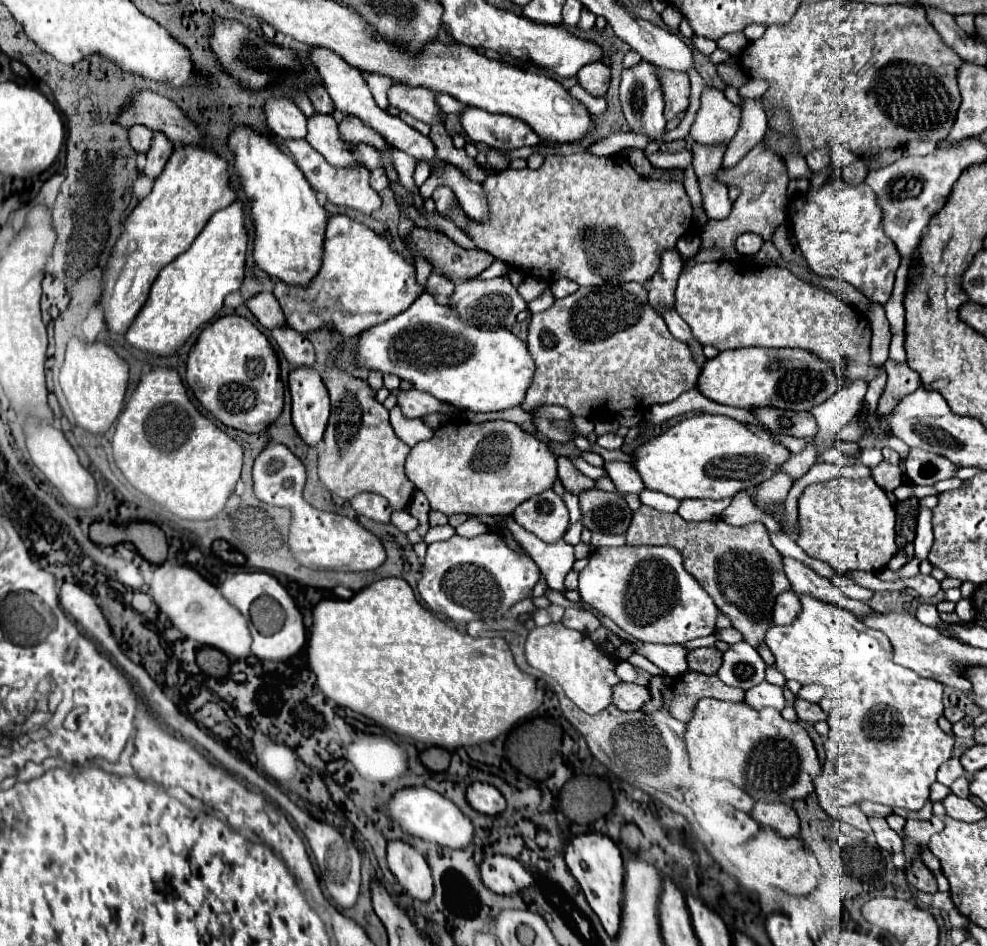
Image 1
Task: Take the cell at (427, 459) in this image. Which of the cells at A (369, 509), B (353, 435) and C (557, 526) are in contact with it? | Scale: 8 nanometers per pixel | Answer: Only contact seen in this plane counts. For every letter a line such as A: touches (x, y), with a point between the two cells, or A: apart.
A: apart
B: touches (405, 473)
C: touches (529, 498)

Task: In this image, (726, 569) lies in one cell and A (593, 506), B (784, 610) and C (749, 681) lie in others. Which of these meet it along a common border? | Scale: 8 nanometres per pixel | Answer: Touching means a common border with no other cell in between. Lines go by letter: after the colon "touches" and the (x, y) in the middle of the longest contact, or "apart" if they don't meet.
A: touches (629, 523)
B: touches (773, 604)
C: touches (749, 643)

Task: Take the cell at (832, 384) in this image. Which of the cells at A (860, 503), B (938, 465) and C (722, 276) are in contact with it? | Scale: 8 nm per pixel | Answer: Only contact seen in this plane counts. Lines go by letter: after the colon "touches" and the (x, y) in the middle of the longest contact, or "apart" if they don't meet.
A: apart
B: apart
C: touches (795, 348)

